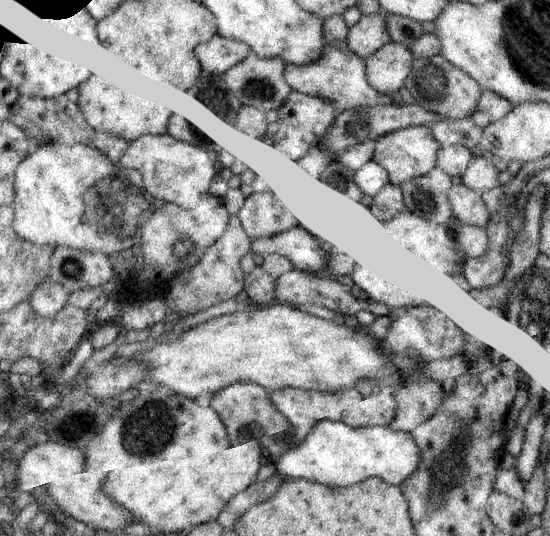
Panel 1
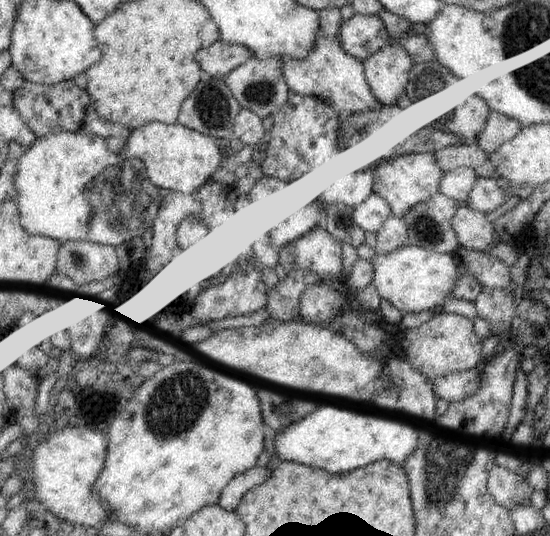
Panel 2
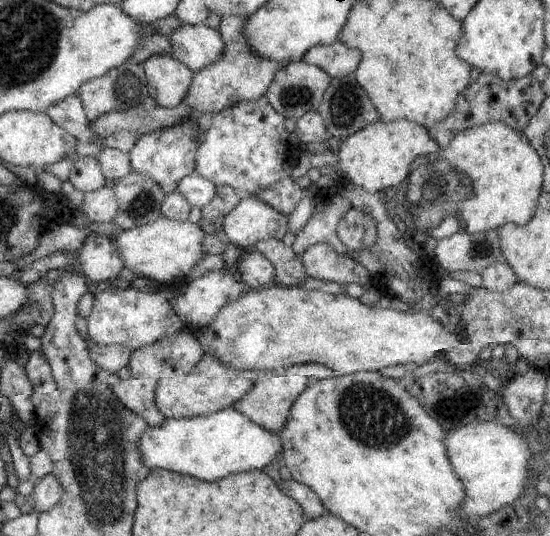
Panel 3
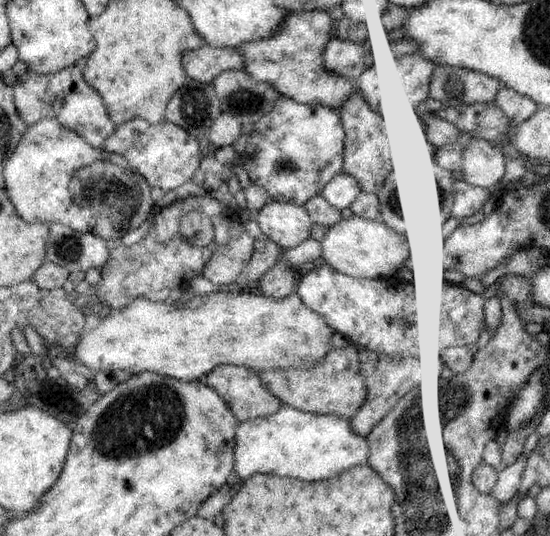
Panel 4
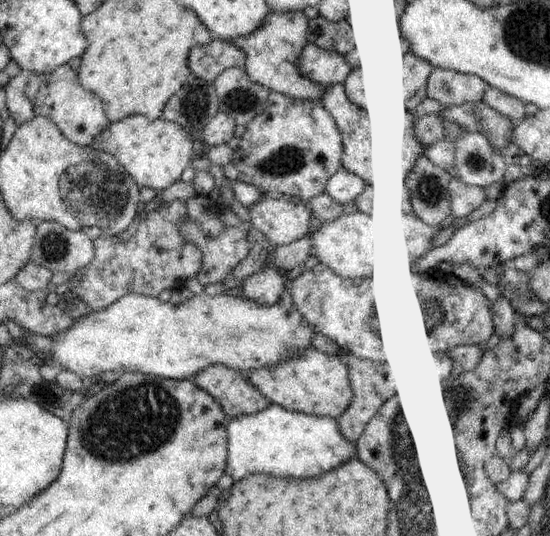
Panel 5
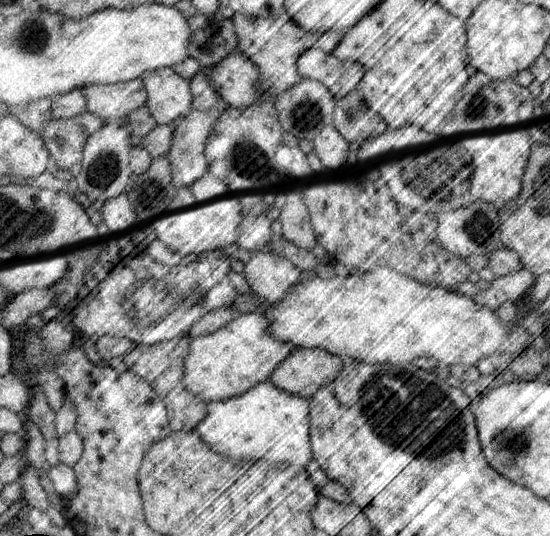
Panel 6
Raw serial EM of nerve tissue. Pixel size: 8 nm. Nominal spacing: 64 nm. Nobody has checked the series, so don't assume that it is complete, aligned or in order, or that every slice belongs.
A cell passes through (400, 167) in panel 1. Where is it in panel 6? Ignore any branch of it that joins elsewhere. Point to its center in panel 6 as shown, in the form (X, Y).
(188, 162)

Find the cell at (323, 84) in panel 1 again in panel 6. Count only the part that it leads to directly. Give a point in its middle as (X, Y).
(274, 44)

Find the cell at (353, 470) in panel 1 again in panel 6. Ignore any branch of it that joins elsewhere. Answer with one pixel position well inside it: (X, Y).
(269, 424)

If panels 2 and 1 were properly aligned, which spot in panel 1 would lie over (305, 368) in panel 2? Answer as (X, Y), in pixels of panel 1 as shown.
(279, 348)

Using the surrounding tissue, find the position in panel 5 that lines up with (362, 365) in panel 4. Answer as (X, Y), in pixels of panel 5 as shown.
(348, 368)

